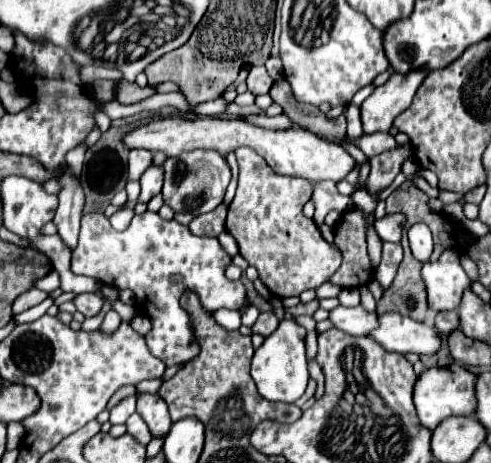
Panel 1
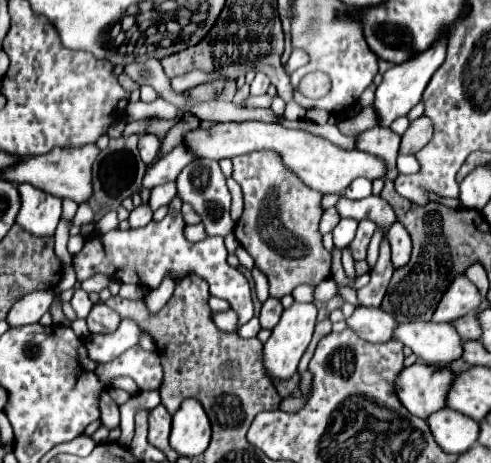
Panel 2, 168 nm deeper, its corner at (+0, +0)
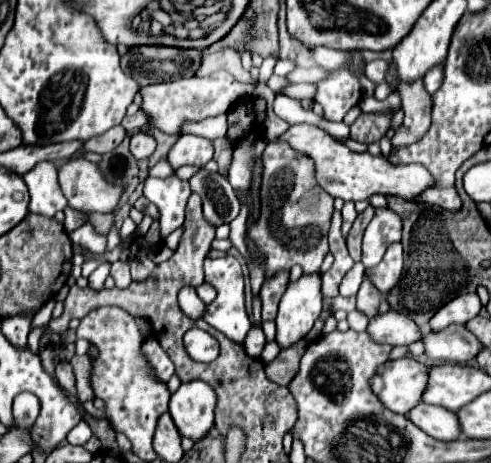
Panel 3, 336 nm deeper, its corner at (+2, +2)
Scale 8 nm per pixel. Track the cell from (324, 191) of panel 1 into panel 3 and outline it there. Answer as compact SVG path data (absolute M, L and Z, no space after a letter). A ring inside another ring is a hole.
M378 207L362 240L362 263L372 269L378 265L390 243L400 241L402 219L390 207Z

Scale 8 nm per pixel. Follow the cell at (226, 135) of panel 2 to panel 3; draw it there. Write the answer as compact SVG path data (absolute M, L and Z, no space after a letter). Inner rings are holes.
M292 125L286 133L278 137L280 141L286 141L290 147L294 147L298 153L310 157L316 167L316 181L318 185L330 193L332 197L342 197L344 201L360 201L368 199L372 193L382 195L398 195L408 201L416 199L426 187L432 185L432 175L418 163L410 165L390 165L390 161L382 155L370 155L370 153L356 153L344 147L340 141L336 141L326 131L314 127L314 125Z

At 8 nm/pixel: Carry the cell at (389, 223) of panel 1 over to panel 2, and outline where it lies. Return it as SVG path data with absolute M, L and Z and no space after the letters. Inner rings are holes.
M400 223L392 225L392 231L388 233L390 245L392 245L392 265L394 269L404 267L410 259L410 239L408 239L408 231L404 231L404 227Z

